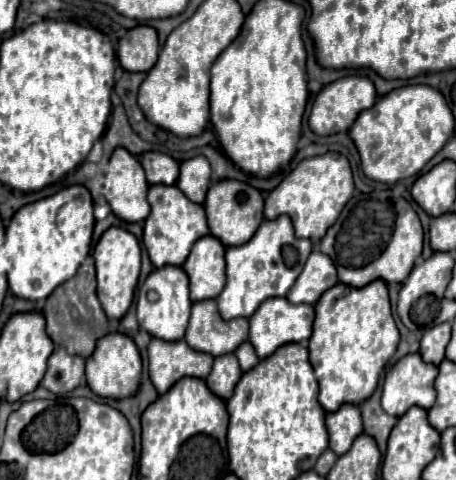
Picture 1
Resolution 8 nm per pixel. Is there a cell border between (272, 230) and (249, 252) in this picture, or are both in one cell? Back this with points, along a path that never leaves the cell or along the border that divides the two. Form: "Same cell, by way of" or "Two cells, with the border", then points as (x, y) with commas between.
Same cell, by way of (265, 235)

